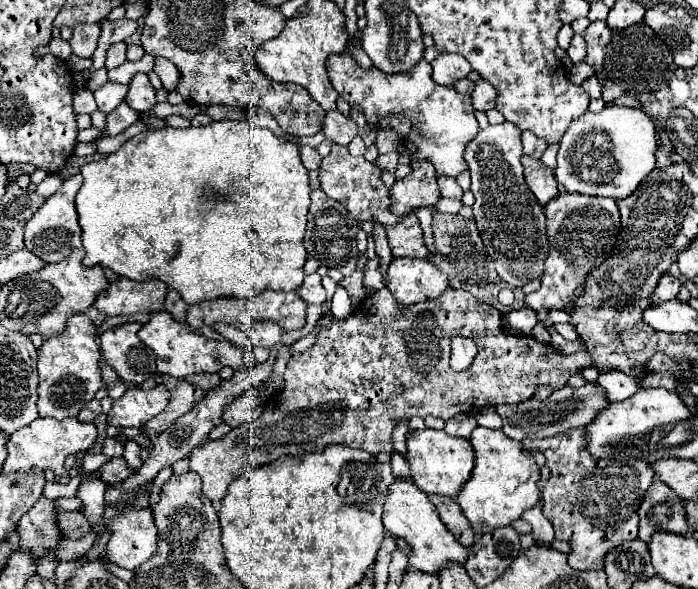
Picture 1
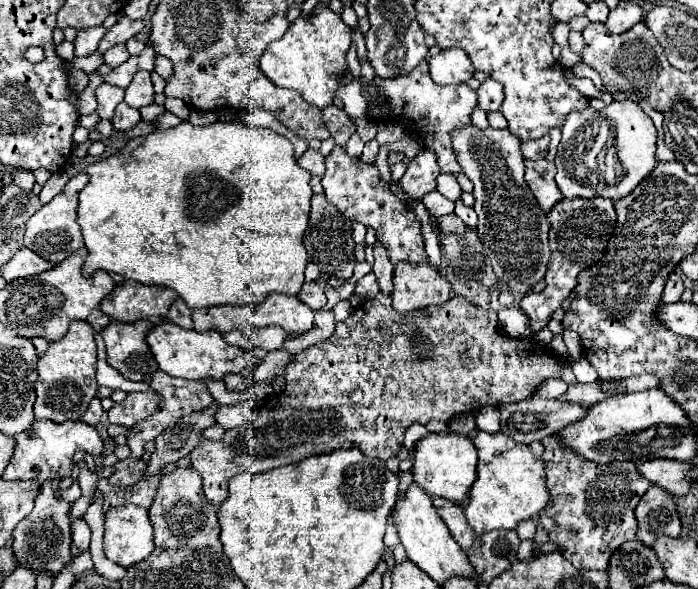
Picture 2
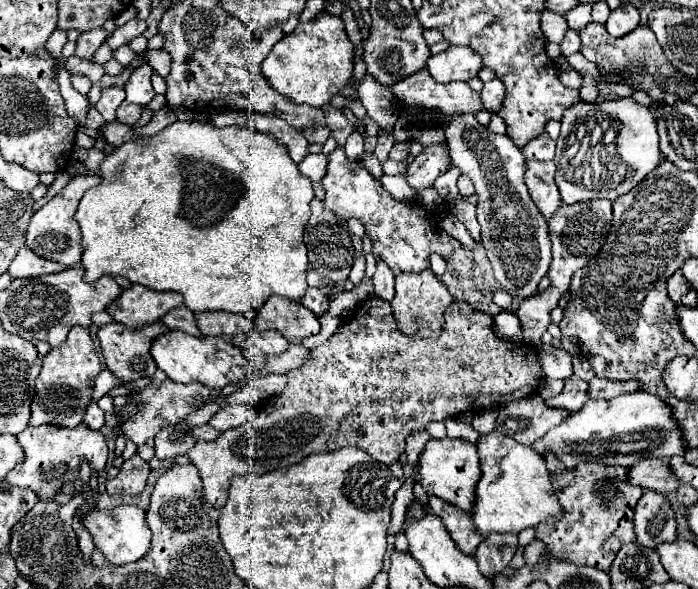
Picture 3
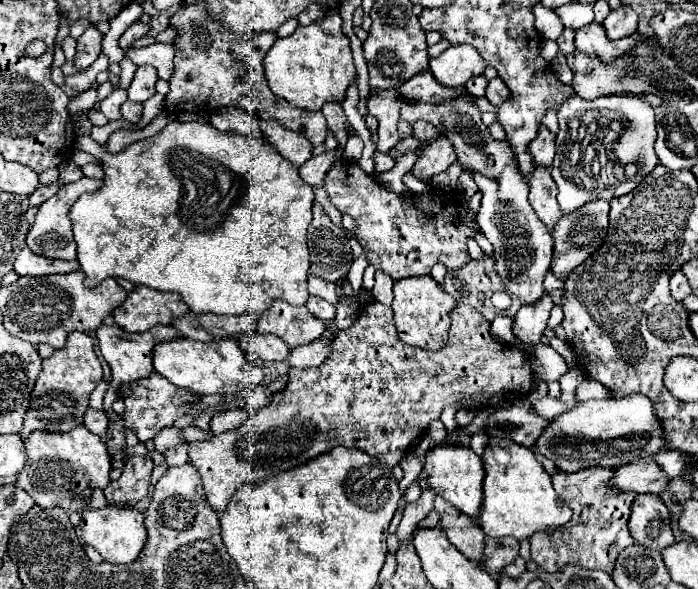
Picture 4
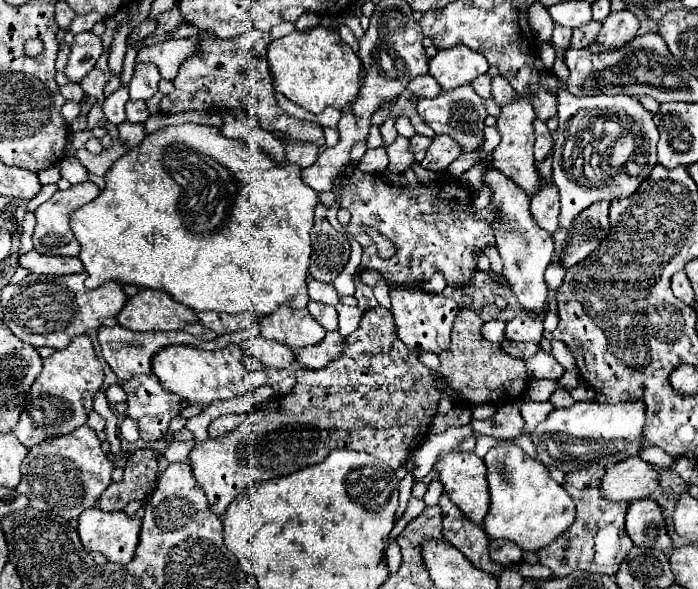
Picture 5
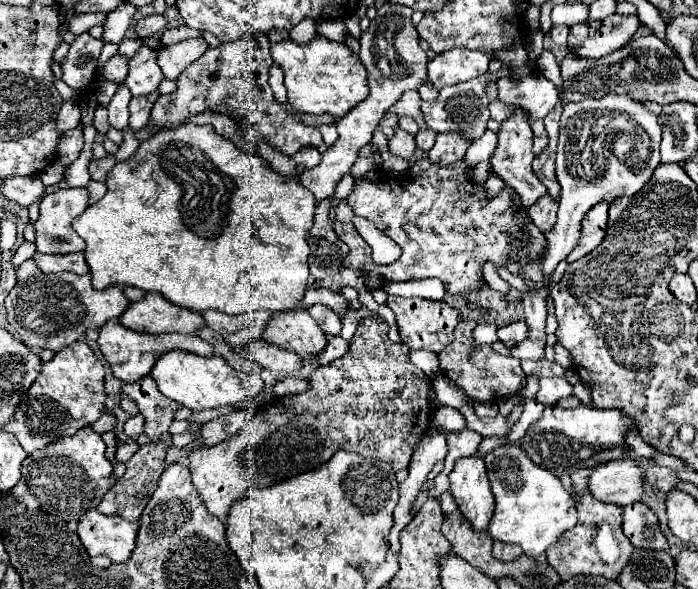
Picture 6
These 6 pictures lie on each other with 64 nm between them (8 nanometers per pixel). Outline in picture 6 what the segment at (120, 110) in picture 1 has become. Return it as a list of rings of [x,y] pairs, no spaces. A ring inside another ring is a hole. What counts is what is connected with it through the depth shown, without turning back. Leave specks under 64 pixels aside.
[[[152,92],[152,96],[134,96],[130,100],[130,126],[134,130],[144,128],[144,124],[150,118],[150,110],[154,106],[154,102],[158,100],[160,92]]]

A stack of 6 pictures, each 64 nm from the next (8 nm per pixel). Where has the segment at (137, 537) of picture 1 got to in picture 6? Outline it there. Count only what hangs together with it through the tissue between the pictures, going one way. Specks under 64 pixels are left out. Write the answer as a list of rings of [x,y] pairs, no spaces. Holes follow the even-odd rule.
[[[96,510],[88,512],[78,524],[78,536],[80,536],[80,542],[84,544],[86,552],[90,556],[98,556],[98,554],[108,556],[112,562],[128,562],[130,560],[130,554],[136,544],[136,534],[138,534],[138,522],[128,522],[120,516],[104,516]]]

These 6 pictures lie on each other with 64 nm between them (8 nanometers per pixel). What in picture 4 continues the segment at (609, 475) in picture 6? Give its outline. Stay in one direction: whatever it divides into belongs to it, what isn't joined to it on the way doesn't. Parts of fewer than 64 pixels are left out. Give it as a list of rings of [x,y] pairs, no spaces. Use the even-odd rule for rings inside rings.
[[[640,458],[624,466],[618,466],[608,486],[612,486],[614,492],[660,494],[666,482],[668,482],[668,474],[652,458]]]

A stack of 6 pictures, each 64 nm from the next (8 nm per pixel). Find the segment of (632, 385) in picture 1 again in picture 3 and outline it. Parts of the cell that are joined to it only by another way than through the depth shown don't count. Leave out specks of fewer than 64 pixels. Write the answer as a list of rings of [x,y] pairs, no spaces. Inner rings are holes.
[[[572,374],[570,378],[564,380],[564,390],[558,396],[554,396],[554,398],[544,400],[544,404],[552,406],[552,408],[576,412],[576,410],[580,410],[580,406],[586,400],[588,400],[588,384]]]

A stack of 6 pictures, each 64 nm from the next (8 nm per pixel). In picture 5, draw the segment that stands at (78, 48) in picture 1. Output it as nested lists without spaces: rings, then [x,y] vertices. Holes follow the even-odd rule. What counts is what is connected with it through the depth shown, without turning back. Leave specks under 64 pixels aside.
[[[92,32],[78,34],[72,42],[72,54],[66,64],[68,82],[80,84],[82,78],[96,66],[102,52],[104,52],[104,46],[98,36],[94,36]]]

